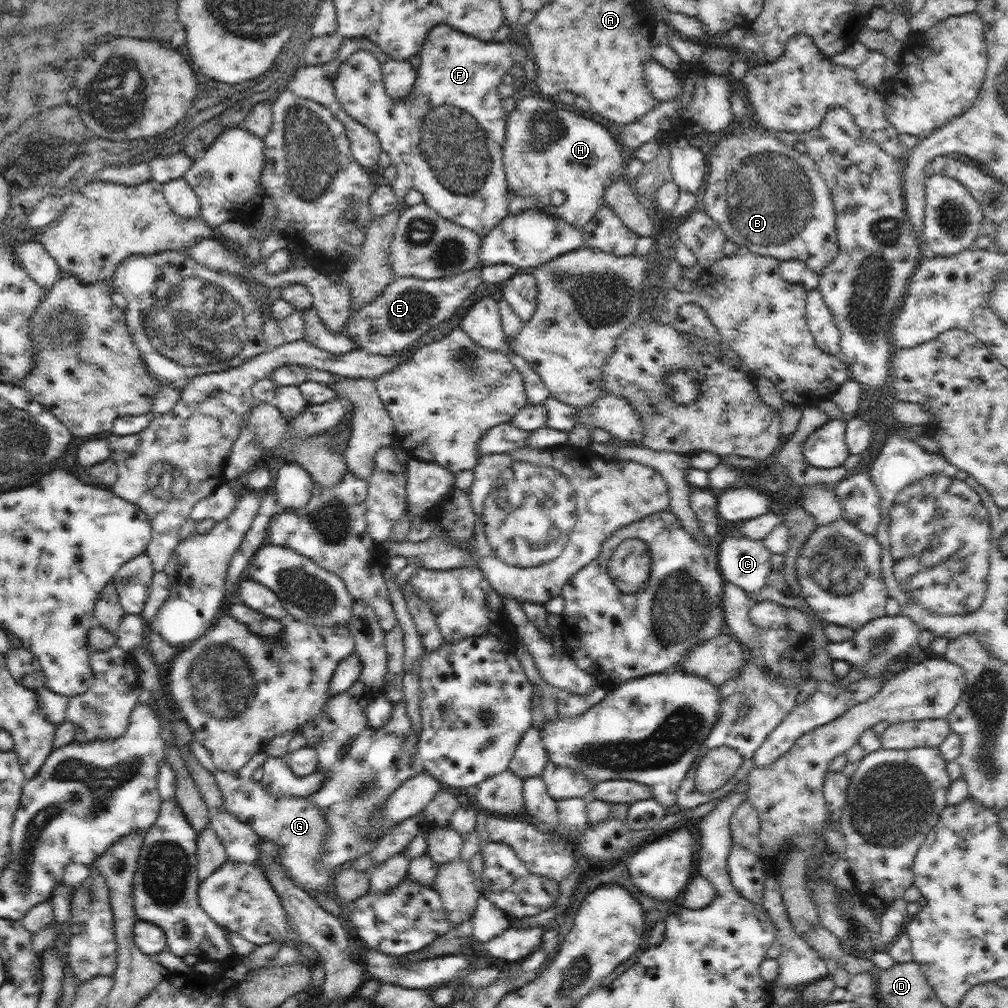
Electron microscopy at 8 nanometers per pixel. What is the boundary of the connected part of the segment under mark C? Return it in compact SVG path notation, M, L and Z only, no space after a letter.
M721 534L716 551L724 581L743 588L750 596L765 588L772 572L772 554L763 540Z

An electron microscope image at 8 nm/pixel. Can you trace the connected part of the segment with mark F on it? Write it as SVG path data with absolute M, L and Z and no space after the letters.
M438 24L430 30L424 41L422 50L419 52L421 65L417 68L417 79L415 80L413 89L408 96L399 98L398 100L392 100L391 96L388 96L387 90L383 85L383 74L381 73L380 61L374 54L368 51L358 50L350 54L349 57L346 57L346 60L336 71L336 78L333 82L335 96L339 100L339 106L354 118L354 120L357 120L360 124L366 125L366 128L369 128L379 139L382 150L388 153L388 156L392 160L392 165L396 167L398 171L396 180L390 183L398 201L400 201L400 198L406 196L410 188L416 188L416 190L422 193L424 203L436 211L436 213L440 214L440 217L446 218L446 220L454 222L464 228L473 230L481 237L485 237L496 225L500 225L506 216L509 216L511 194L505 178L503 162L503 146L506 138L505 128L507 116L504 110L499 109L496 105L496 92L502 77L507 72L510 72L510 68L517 62L521 63L522 66L522 62L529 56L528 46L524 40L523 43L521 41L514 42L511 39L501 43L484 42L479 38L460 32L448 24Z

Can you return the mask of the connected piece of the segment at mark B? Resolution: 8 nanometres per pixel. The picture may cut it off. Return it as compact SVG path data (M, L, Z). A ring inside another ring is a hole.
M754 119L748 121L742 121L737 123L731 129L725 132L725 135L718 137L718 146L713 148L712 154L706 157L708 176L704 181L704 212L708 214L716 223L720 225L720 228L724 231L724 234L728 240L731 240L738 244L738 246L745 246L757 255L768 255L777 258L779 261L789 261L790 259L796 259L800 262L804 262L810 271L815 271L818 274L822 274L826 265L836 258L838 254L839 244L837 243L837 230L836 230L836 214L833 199L830 194L830 189L826 185L826 181L822 179L820 170L813 158L810 158L808 154L800 154L798 150L793 147L785 145L777 138L776 131L768 131L757 125Z

